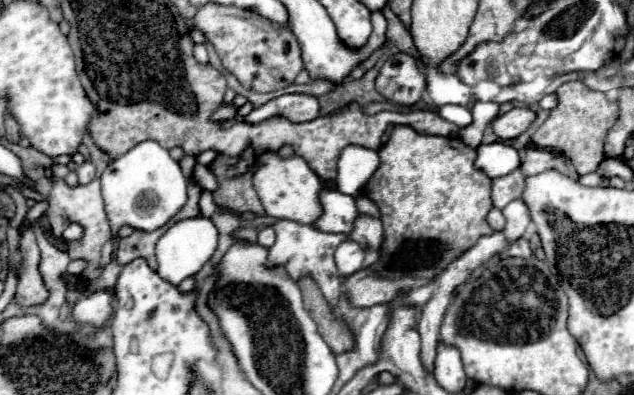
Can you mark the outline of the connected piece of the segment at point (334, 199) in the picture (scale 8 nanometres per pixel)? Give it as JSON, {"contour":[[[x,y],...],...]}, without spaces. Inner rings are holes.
{"contour":[[[322,189],[320,191],[320,207],[322,215],[320,221],[316,221],[316,229],[324,233],[350,233],[354,219],[358,217],[358,209],[354,203],[354,197],[344,195],[336,189]]]}

